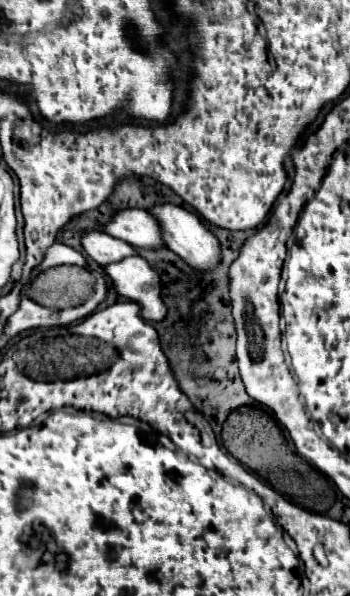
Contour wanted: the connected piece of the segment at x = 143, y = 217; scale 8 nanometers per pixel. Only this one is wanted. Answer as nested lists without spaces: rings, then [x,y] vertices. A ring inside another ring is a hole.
[[[124,208],[104,226],[104,232],[136,248],[160,248],[162,236],[156,218],[142,208]]]

